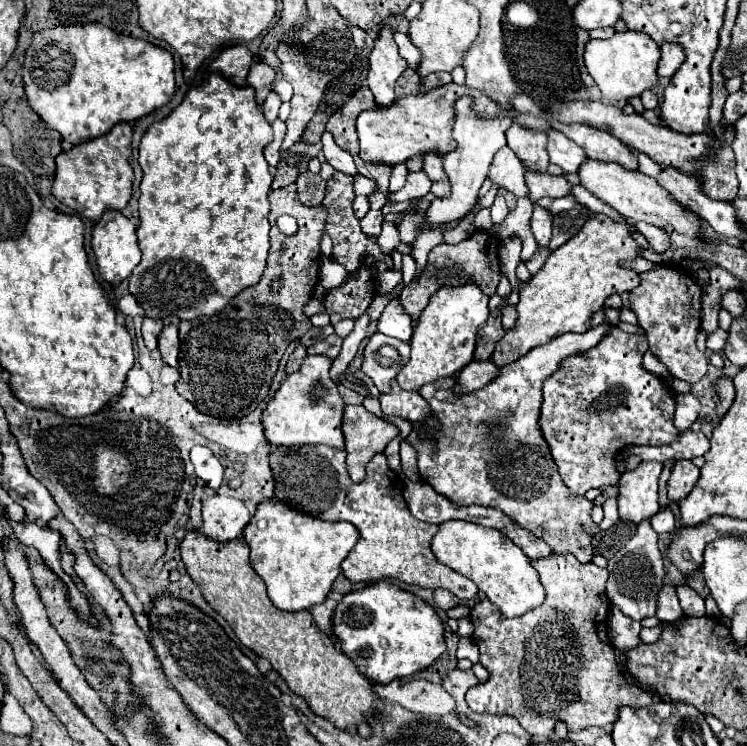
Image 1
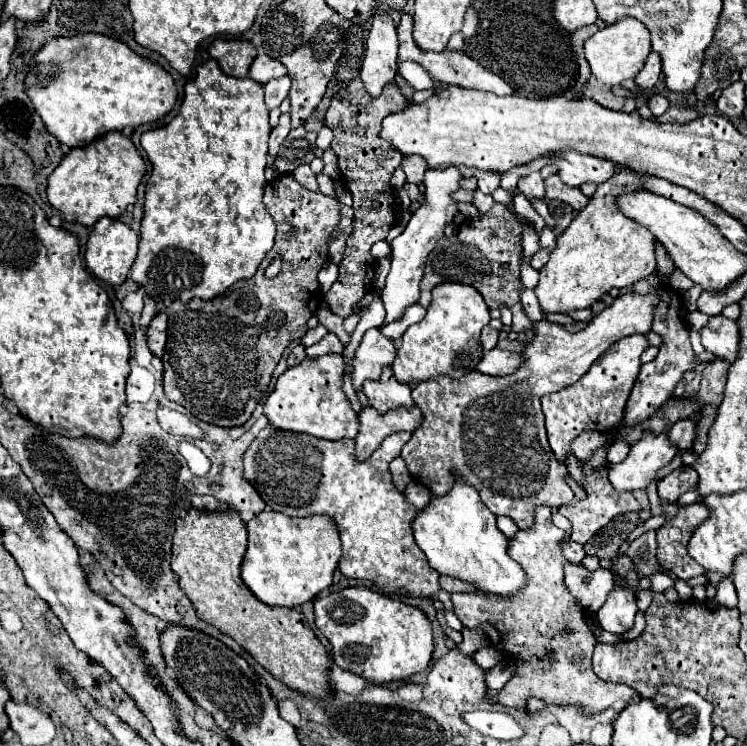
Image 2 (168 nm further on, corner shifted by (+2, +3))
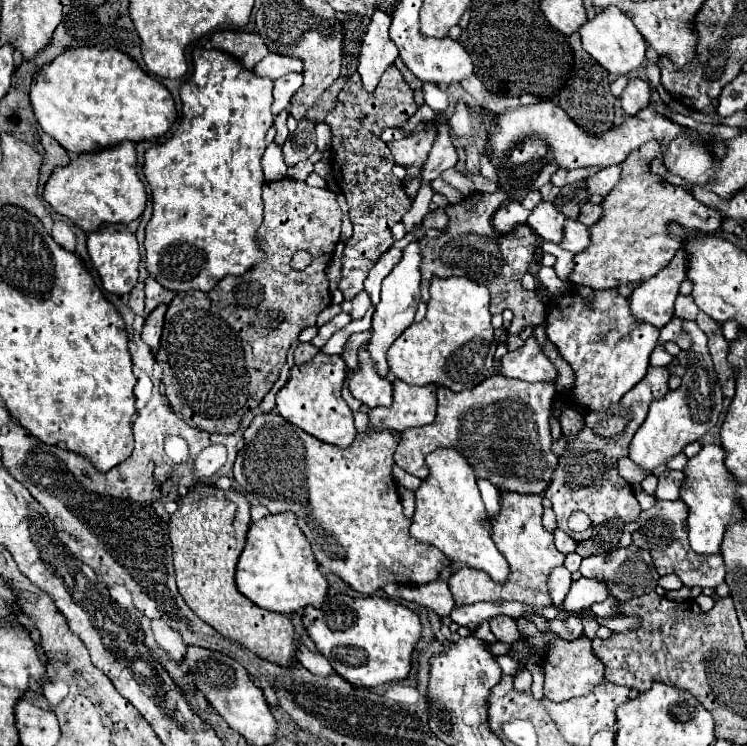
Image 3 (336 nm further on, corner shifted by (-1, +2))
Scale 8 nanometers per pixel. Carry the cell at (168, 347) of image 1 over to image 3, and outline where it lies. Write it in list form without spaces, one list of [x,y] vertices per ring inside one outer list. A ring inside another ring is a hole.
[[[158,305],[158,307],[146,317],[146,323],[144,323],[144,327],[142,327],[142,341],[144,341],[146,345],[150,345],[152,353],[156,353],[158,347],[160,347],[164,313],[166,313],[166,305]]]

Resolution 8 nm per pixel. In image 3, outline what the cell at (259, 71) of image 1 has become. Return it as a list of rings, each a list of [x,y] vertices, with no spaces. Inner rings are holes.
[[[268,53],[256,67],[254,73],[256,75],[264,75],[270,79],[278,79],[286,73],[300,73],[302,71],[302,61],[296,57],[288,57],[288,55],[278,55],[278,53]]]

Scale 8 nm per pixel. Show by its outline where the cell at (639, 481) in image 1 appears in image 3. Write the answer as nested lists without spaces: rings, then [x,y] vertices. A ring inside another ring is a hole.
[[[684,321],[682,329],[684,333],[690,335],[690,343],[692,343],[686,357],[686,373],[682,375],[682,385],[676,391],[668,391],[662,399],[650,405],[650,413],[646,421],[640,425],[638,433],[630,443],[630,459],[648,471],[652,471],[654,467],[666,463],[666,459],[680,453],[684,445],[698,441],[704,433],[708,433],[718,423],[718,417],[722,413],[724,395],[708,353],[708,337],[698,329],[694,321]]]

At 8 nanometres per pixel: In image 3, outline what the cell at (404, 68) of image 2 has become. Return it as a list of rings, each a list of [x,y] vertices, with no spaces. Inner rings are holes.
[[[424,83],[424,95],[426,95],[426,103],[434,109],[434,111],[446,111],[448,109],[448,105],[450,105],[450,97],[444,93],[444,91],[440,91],[440,87],[436,87],[434,83]]]

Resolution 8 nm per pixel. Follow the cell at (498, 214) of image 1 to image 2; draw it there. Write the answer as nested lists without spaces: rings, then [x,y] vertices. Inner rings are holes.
[[[475,172],[477,186],[483,194],[491,196],[499,188],[499,174],[489,174],[489,172]]]

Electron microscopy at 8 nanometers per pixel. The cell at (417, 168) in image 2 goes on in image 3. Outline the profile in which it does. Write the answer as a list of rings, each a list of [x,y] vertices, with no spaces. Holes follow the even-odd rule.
[[[426,103],[418,107],[418,111],[400,127],[408,135],[400,141],[386,143],[394,161],[398,165],[406,165],[408,175],[416,177],[422,173],[422,165],[432,149],[436,139],[436,111],[430,109]]]

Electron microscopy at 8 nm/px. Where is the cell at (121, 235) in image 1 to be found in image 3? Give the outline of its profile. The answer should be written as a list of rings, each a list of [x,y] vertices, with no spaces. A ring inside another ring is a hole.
[[[104,225],[100,231],[88,235],[88,255],[108,293],[128,295],[136,287],[140,249],[138,249],[136,235],[132,231],[128,231],[126,225]]]

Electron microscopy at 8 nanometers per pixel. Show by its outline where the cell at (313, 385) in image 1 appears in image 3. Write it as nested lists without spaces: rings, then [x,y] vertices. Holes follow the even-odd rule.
[[[318,353],[312,361],[304,365],[294,365],[288,383],[276,395],[278,413],[292,425],[300,427],[308,435],[324,443],[342,449],[348,447],[356,437],[356,429],[354,429],[354,415],[340,395],[346,371],[348,371],[346,363],[340,355],[324,355],[324,353]]]

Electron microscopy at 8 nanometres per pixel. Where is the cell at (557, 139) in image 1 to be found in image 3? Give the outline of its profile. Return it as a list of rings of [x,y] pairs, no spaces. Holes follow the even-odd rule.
[[[612,165],[612,167],[606,167],[602,171],[598,171],[596,175],[592,175],[588,179],[588,193],[590,195],[608,195],[616,183],[620,181],[620,167],[618,165]]]

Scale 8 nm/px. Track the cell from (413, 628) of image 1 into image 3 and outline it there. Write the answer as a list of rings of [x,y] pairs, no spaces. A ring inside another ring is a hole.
[[[334,595],[322,609],[306,607],[302,623],[316,649],[330,661],[334,671],[354,687],[376,687],[402,681],[410,675],[412,651],[420,639],[420,619],[398,601]]]

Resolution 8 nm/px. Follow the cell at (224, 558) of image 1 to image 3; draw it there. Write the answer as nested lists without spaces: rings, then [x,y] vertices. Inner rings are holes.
[[[198,483],[184,497],[178,497],[176,503],[178,503],[178,509],[176,509],[176,513],[170,515],[168,531],[170,531],[172,551],[174,551],[174,569],[176,569],[178,591],[184,597],[184,601],[188,603],[188,607],[198,617],[202,617],[208,625],[212,625],[218,633],[242,643],[246,649],[254,651],[262,659],[270,659],[270,661],[282,663],[282,665],[290,663],[290,659],[294,659],[294,651],[296,651],[296,635],[294,635],[292,621],[286,615],[274,615],[266,609],[260,609],[258,605],[250,603],[234,587],[234,573],[236,573],[238,555],[242,553],[242,547],[246,543],[246,531],[252,523],[248,499],[242,493],[236,493],[232,489],[222,491],[214,485]]]

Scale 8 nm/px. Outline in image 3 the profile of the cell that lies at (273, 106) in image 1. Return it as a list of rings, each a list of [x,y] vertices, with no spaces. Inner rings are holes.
[[[288,73],[274,81],[274,103],[272,103],[274,115],[278,115],[278,111],[290,105],[290,99],[300,89],[300,85],[302,85],[302,73]]]

